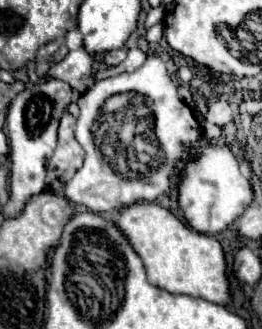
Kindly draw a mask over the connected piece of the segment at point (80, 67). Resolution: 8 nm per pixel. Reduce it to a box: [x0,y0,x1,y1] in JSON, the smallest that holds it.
[49,46,93,94]

